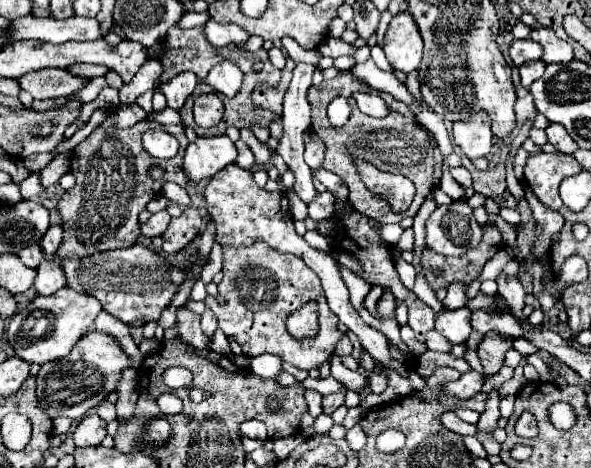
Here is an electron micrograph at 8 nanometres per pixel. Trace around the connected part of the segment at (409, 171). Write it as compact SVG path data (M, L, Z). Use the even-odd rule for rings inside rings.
M341 73L333 79L323 80L318 86L312 86L312 89L308 91L308 99L310 99L310 105L312 105L312 129L314 133L324 141L326 145L326 159L324 159L324 169L326 171L332 171L332 173L338 175L344 183L346 183L349 189L348 199L351 203L354 203L354 207L360 209L360 213L377 219L380 223L400 223L404 217L414 217L420 209L420 205L424 203L424 197L428 195L430 187L432 187L432 169L434 169L434 159L432 159L432 147L426 139L426 133L408 117L402 117L400 113L396 111L390 111L388 117L384 119L374 119L374 117L366 117L364 113L356 111L356 101L352 97L352 93L358 93L362 91L360 89L362 85L356 83L353 77L349 73ZM334 97L346 97L350 107L354 109L348 123L342 125L342 127L332 127L328 123L328 115L326 115L326 107L328 103L334 99ZM376 131L402 131L406 133L408 137L360 137L362 133L370 135L370 133L376 133ZM354 159L366 159L370 161L374 167L386 171L386 173L400 173L404 177L408 177L414 187L416 187L416 195L414 195L414 201L410 205L410 209L406 213L392 213L388 203L384 203L384 200L376 198L366 189L364 183L362 183L356 166L354 165Z

